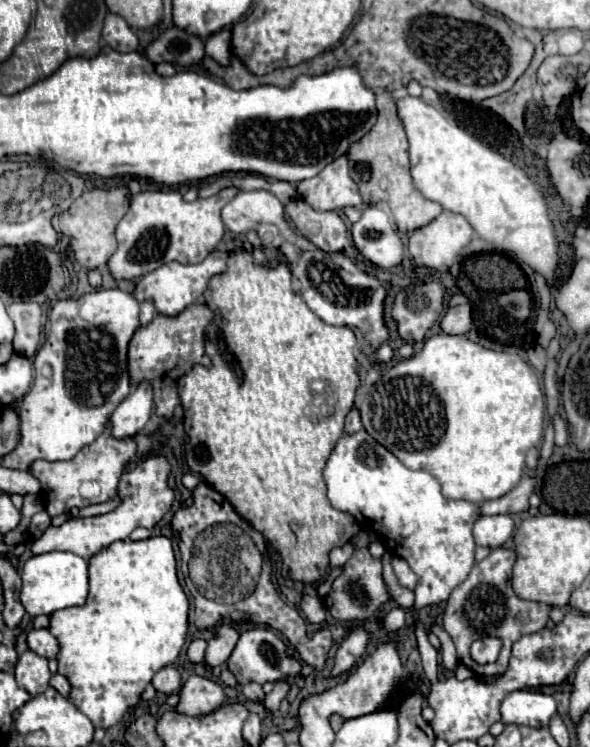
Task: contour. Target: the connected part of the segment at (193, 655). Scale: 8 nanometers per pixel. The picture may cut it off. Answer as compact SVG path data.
M194 639L186 651L188 659L192 663L202 663L204 661L204 651L206 651L206 641L204 639Z

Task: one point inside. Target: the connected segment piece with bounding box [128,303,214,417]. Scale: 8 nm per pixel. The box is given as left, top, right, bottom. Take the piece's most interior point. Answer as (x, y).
(163, 350)

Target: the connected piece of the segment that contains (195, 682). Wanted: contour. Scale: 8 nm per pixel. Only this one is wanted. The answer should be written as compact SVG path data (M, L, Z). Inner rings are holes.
M190 675L180 689L180 701L176 711L182 715L206 715L216 711L224 703L224 691L218 683Z

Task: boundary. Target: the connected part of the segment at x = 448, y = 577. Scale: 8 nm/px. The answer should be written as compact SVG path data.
M366 431L340 437L338 445L334 447L328 459L324 481L328 485L330 503L340 511L350 513L362 529L374 531L380 537L380 541L392 551L392 555L408 561L410 569L420 577L414 589L416 609L446 601L452 589L468 577L470 569L476 563L474 561L476 543L472 537L472 527L480 517L480 509L476 503L446 501L440 493L440 483L428 471L412 471L404 467L396 455L392 455L378 441L374 441Z

